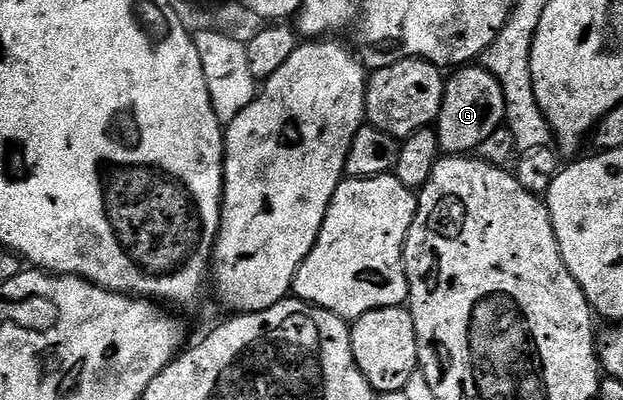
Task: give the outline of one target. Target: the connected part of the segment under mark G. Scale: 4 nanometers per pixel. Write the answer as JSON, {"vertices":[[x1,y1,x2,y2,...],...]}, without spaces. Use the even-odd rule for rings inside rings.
{"vertices":[[470,63,463,65,454,73,457,74,446,80,443,103,439,107,435,128,442,154,469,155,476,151,485,139,490,138,492,132,502,128,505,119,505,96,499,79,495,79,495,75,491,75,491,71,487,71,484,64]]}

